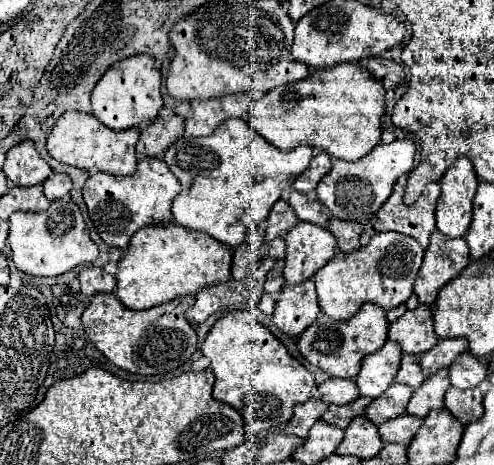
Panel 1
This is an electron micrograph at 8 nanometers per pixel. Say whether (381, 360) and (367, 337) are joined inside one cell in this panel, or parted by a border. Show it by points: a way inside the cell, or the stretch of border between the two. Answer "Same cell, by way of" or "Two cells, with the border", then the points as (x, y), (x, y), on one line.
Two cells, with the border (354, 379), (361, 371), (364, 359), (369, 354), (373, 354), (373, 352), (377, 352), (379, 348), (382, 348), (388, 339)

